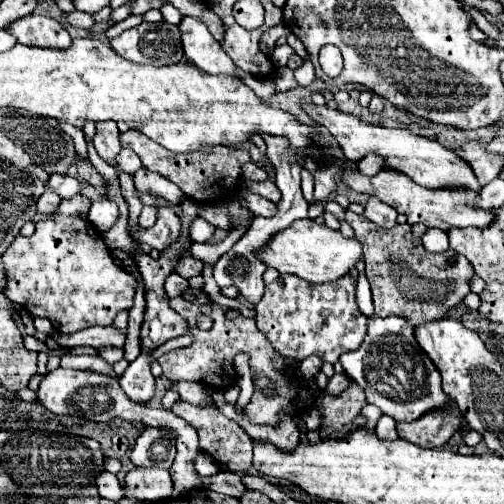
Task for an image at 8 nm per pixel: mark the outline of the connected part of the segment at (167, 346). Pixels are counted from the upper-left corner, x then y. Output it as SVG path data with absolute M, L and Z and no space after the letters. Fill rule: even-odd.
M184 335L181 337L177 337L174 339L171 339L167 342L165 342L163 345L158 347L157 349L153 350L149 357L156 361L158 358L160 358L163 354L185 346L189 346L191 342L193 341L193 337L189 335Z

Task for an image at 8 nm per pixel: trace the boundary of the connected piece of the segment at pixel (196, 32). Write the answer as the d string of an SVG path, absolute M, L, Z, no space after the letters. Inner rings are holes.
M183 17L179 23L179 31L185 59L203 73L237 75L241 71L199 19Z

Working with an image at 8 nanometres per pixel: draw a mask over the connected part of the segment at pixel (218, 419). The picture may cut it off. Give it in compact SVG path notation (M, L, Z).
M177 401L171 411L175 415L179 415L181 419L185 419L189 425L195 427L197 435L199 435L199 443L201 443L201 451L209 453L219 465L223 465L223 469L227 471L247 471L251 467L251 457L253 457L253 441L251 437L231 419L227 419L217 407L197 407L191 405L187 401Z

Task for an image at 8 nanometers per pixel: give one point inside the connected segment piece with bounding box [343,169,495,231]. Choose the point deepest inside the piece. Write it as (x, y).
(434, 208)

